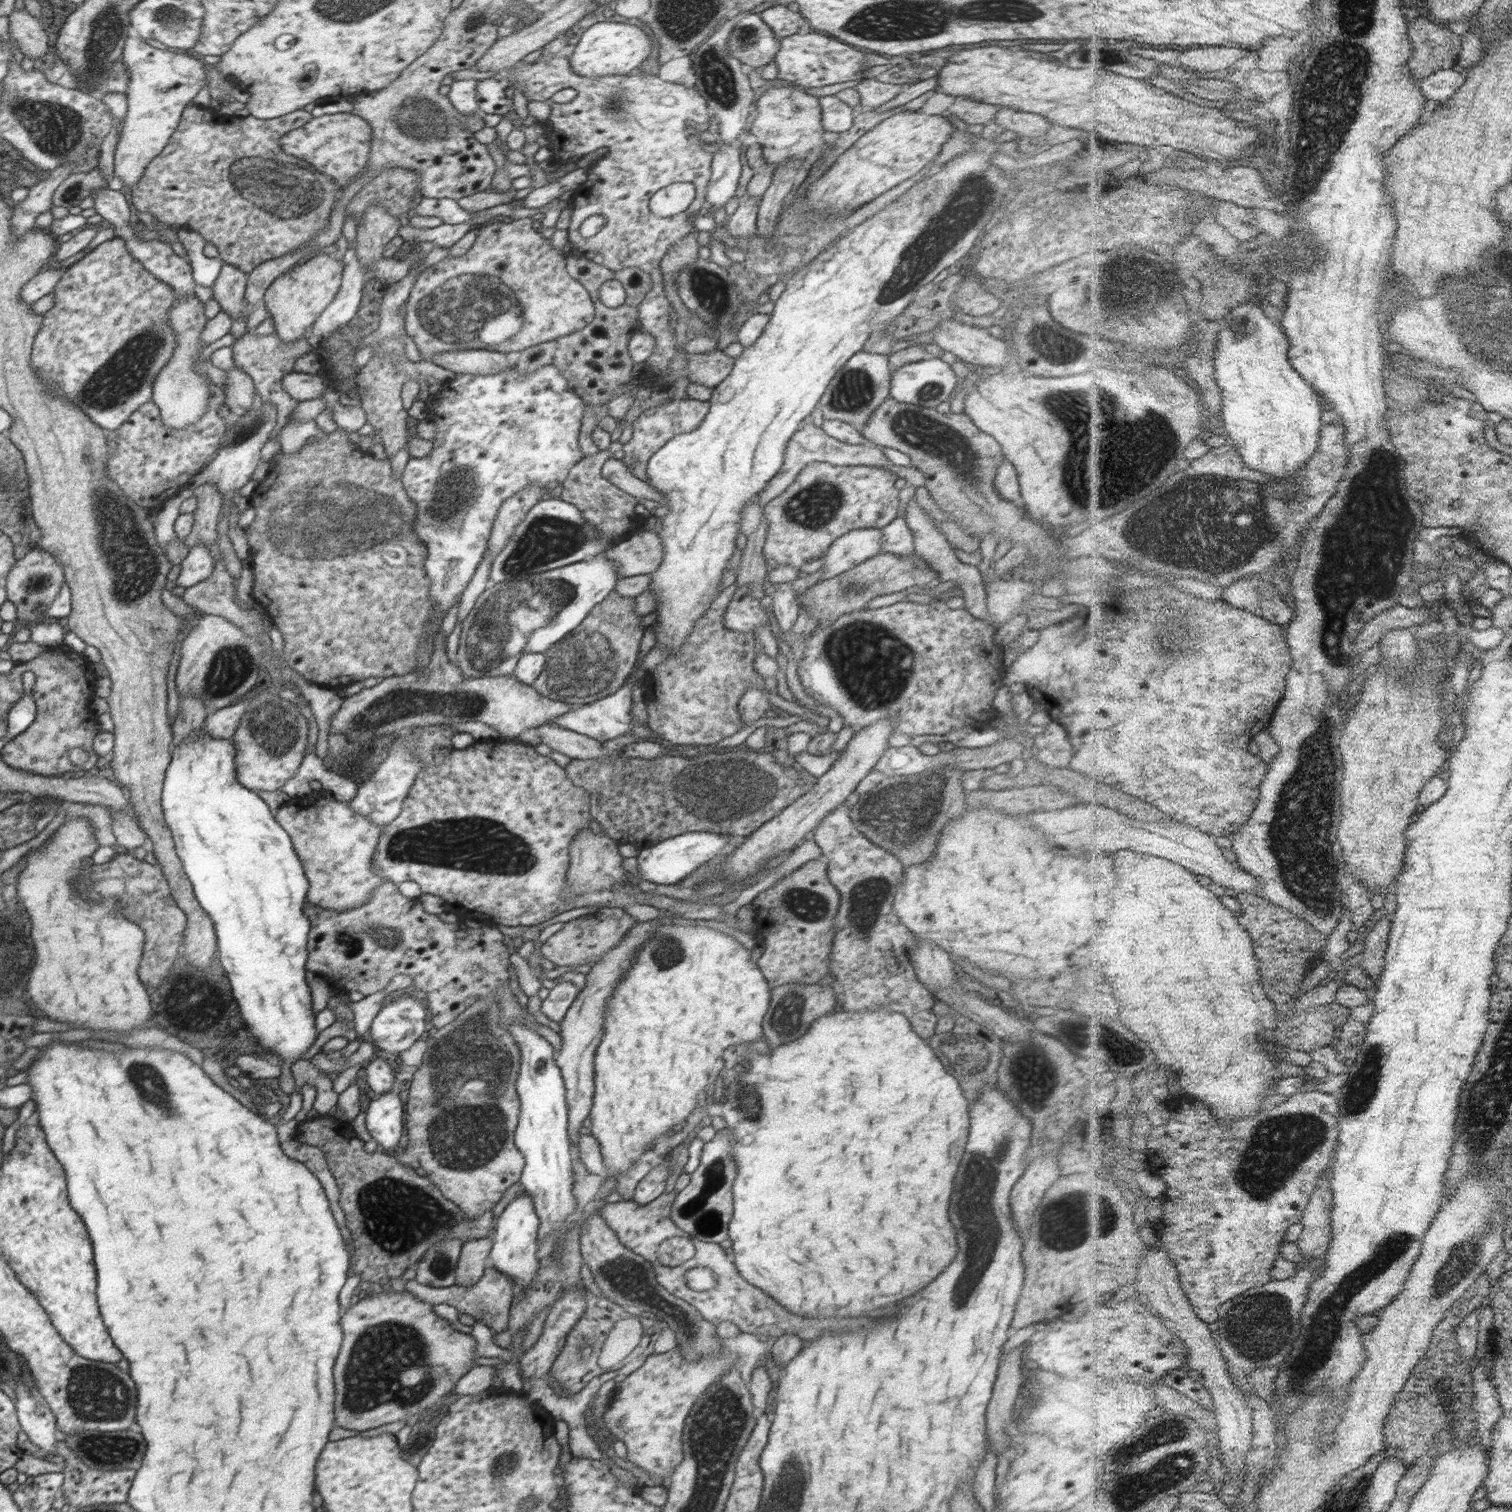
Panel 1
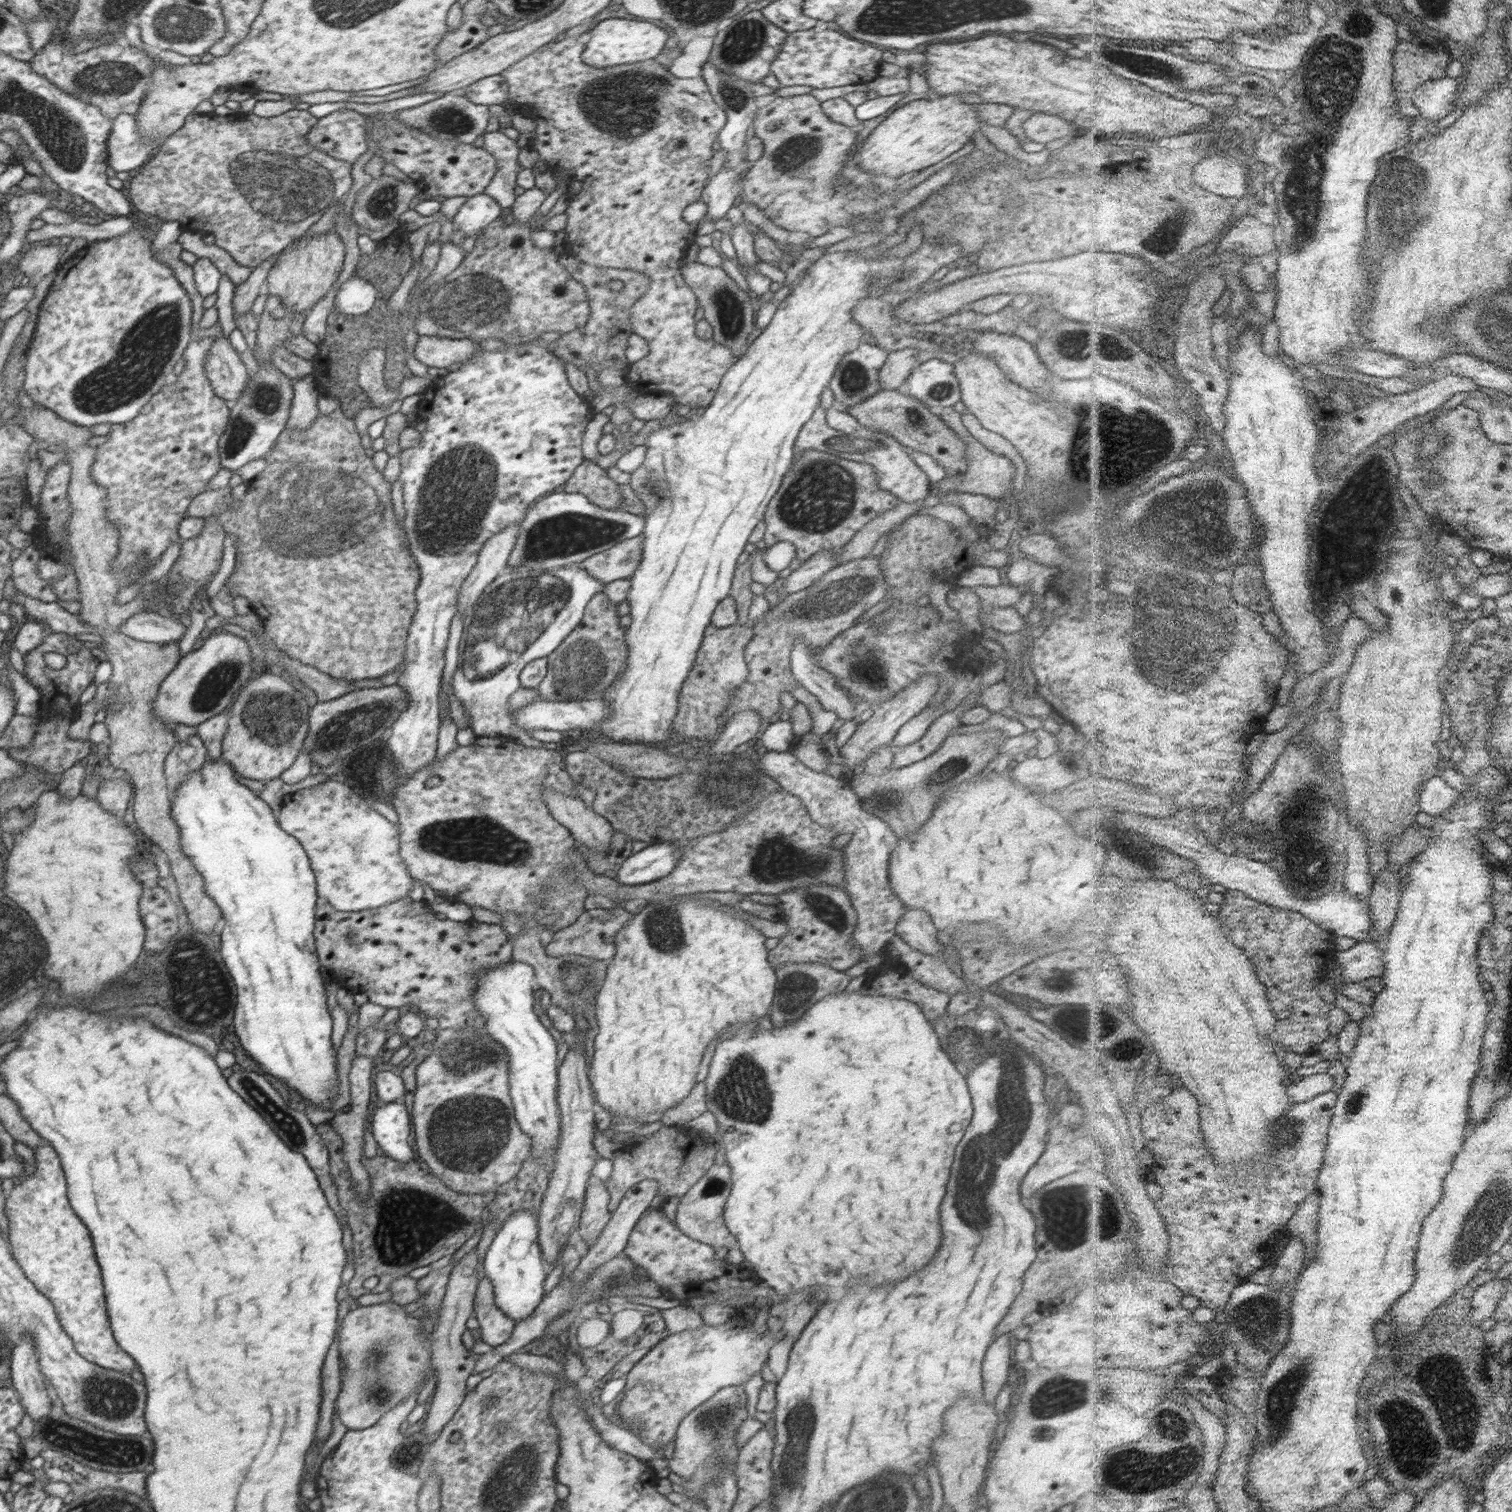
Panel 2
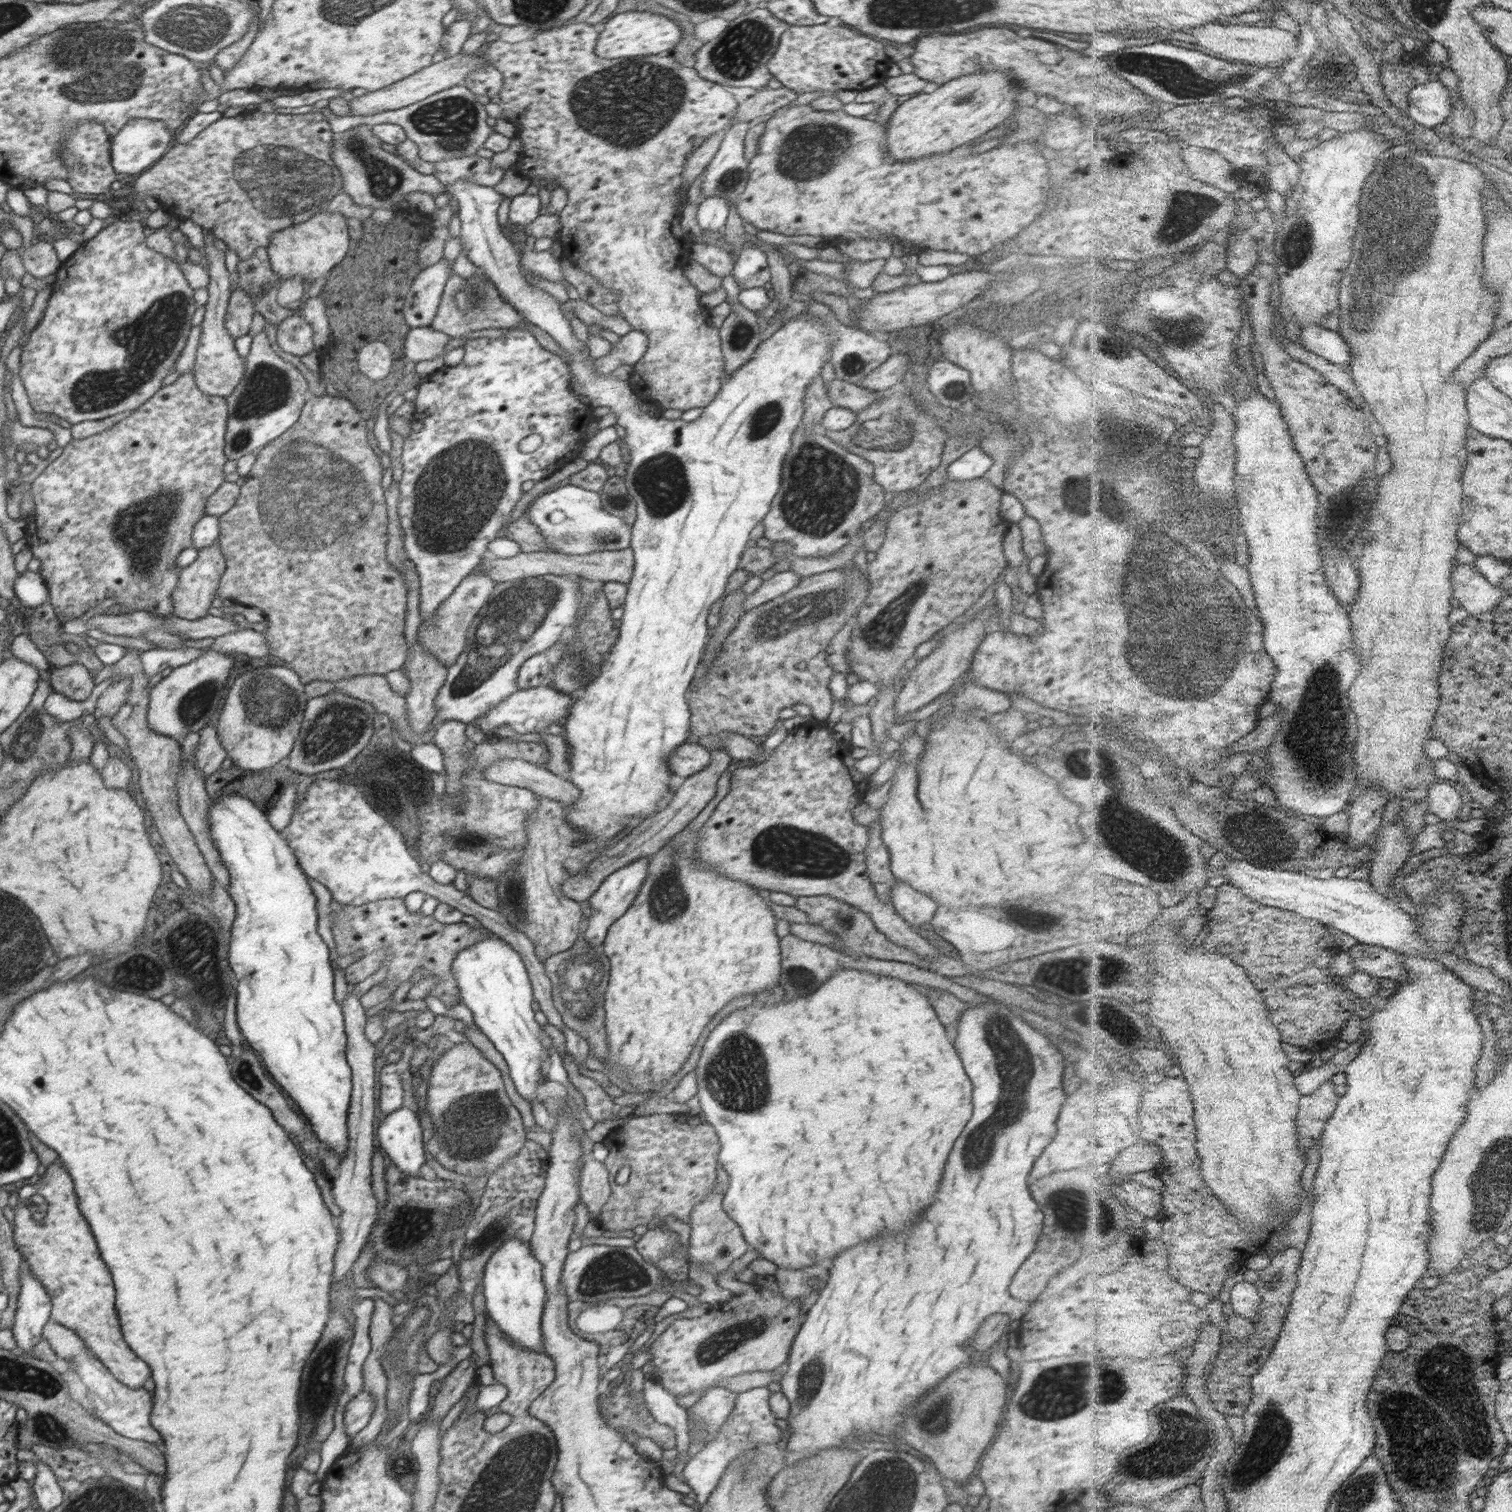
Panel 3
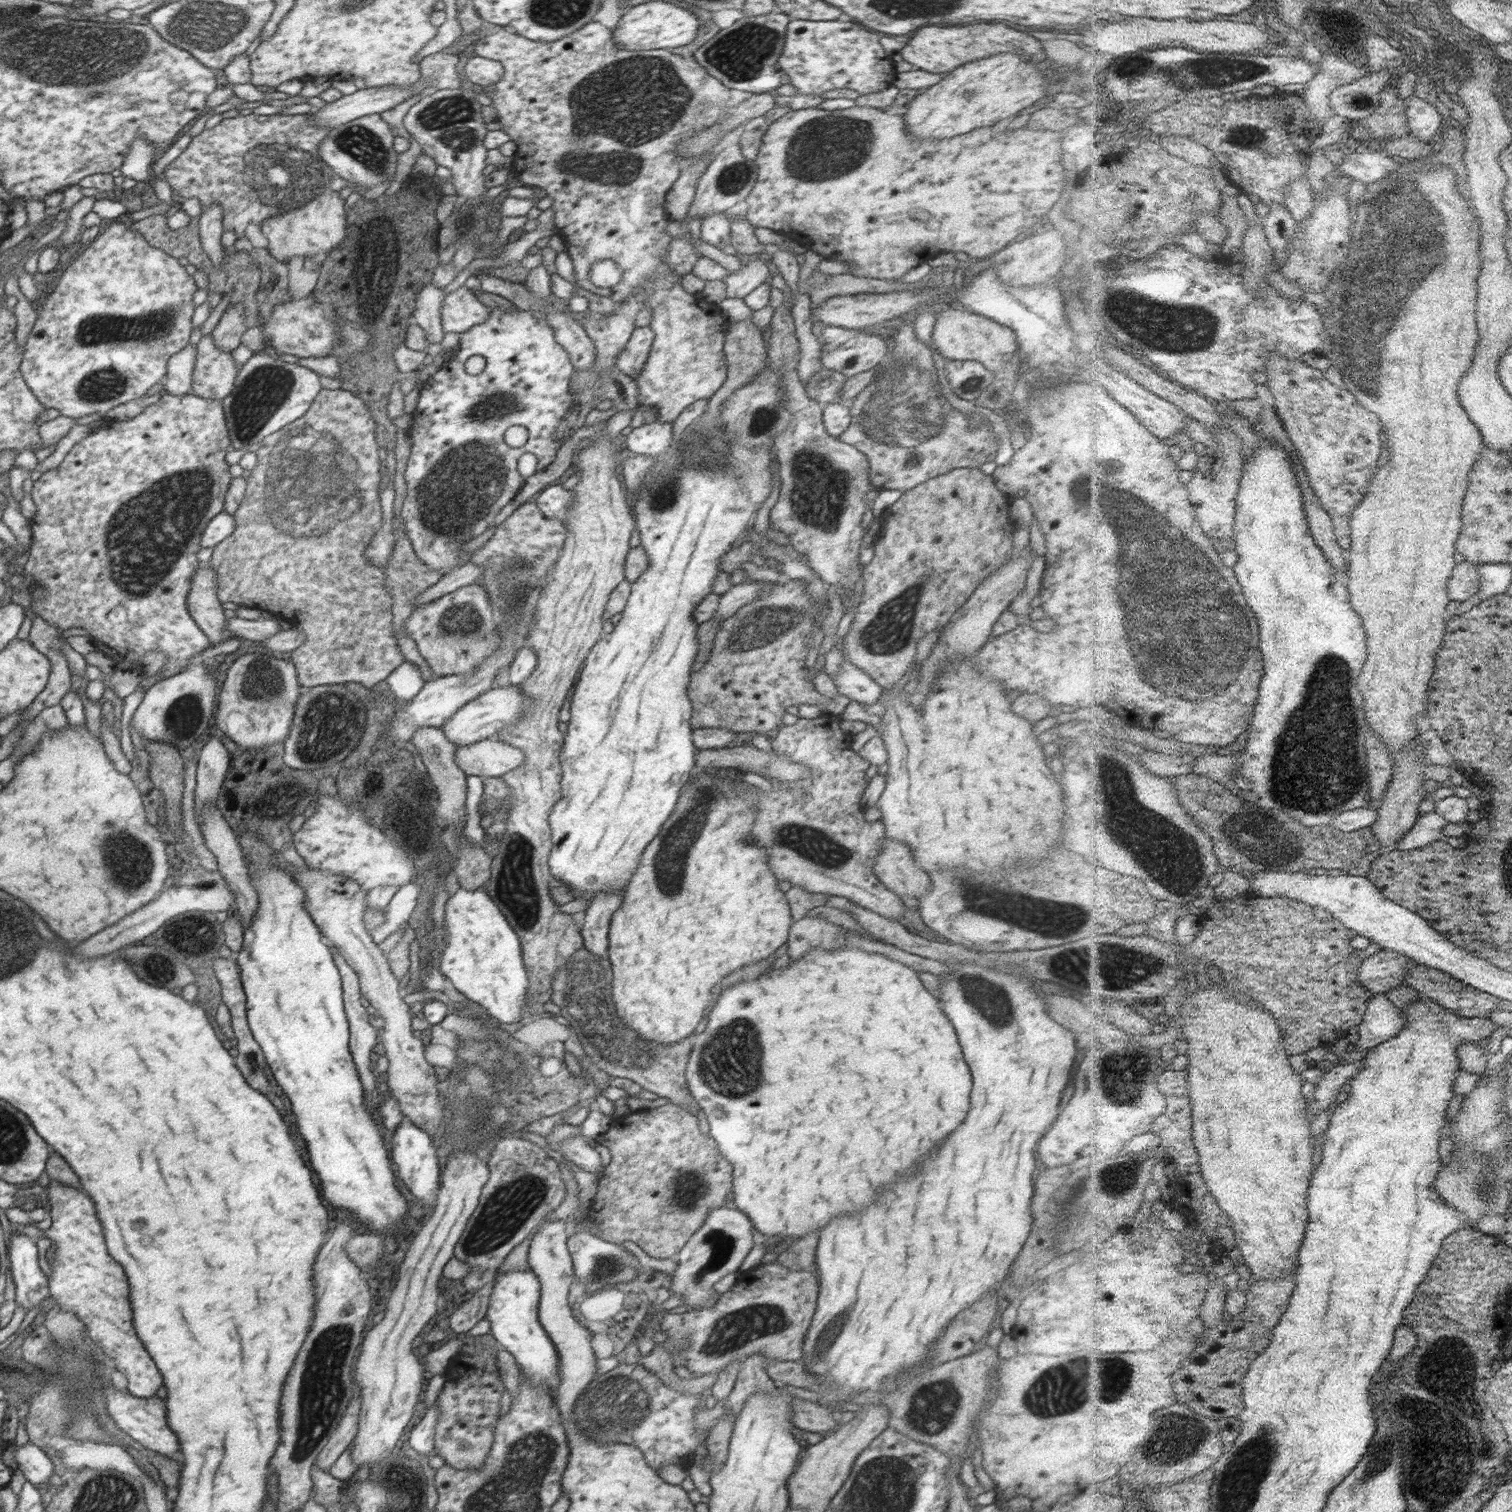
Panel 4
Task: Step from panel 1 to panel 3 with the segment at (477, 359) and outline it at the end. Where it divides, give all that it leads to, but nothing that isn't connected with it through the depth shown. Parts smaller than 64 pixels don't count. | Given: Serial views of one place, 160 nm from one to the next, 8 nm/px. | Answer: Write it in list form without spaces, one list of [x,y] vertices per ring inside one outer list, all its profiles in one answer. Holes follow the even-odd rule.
[[[430,326],[412,328],[405,339],[405,356],[414,363],[422,362],[422,360],[434,360],[440,354],[446,353],[444,350],[450,340],[451,336],[434,330]]]

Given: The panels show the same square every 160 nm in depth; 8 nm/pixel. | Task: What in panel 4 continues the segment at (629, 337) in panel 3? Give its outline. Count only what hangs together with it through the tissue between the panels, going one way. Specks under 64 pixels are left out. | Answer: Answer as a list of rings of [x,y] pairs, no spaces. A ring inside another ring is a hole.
[[[649,326],[635,328],[622,352],[618,353],[615,358],[617,372],[622,372],[630,378],[636,378],[648,358],[653,338],[654,333]]]

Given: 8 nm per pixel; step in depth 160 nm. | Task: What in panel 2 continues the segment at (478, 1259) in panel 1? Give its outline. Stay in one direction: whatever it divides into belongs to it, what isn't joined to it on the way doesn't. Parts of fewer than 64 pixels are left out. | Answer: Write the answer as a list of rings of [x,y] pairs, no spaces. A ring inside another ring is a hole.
[[[477,1249],[468,1252],[458,1264],[451,1270],[445,1297],[438,1314],[435,1328],[432,1330],[433,1343],[431,1352],[431,1363],[437,1370],[437,1385],[433,1393],[432,1404],[427,1412],[422,1432],[432,1444],[441,1433],[444,1425],[453,1417],[461,1407],[466,1397],[466,1380],[473,1374],[475,1360],[472,1353],[466,1350],[462,1343],[462,1335],[466,1328],[466,1321],[474,1315],[474,1299],[478,1286],[478,1253]]]

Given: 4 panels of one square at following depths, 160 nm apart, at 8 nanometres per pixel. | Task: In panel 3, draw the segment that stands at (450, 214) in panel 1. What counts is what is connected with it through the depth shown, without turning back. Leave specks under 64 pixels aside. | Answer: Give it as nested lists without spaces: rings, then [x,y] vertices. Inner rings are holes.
[[[466,179],[456,181],[456,183],[454,183],[450,189],[447,189],[447,191],[450,197],[452,196],[458,201],[457,211],[461,222],[459,236],[461,240],[460,245],[462,251],[464,250],[466,252],[468,260],[479,268],[479,271],[484,278],[488,278],[490,282],[492,281],[493,284],[495,284],[501,296],[518,310],[527,322],[535,324],[538,328],[547,332],[558,344],[560,344],[560,346],[562,346],[562,348],[566,349],[567,353],[570,354],[572,362],[568,366],[571,372],[570,388],[573,394],[576,394],[581,402],[586,404],[589,409],[608,407],[615,411],[620,424],[624,426],[627,431],[623,442],[628,445],[632,460],[630,461],[624,476],[624,481],[627,491],[632,495],[632,498],[636,500],[637,517],[634,524],[631,526],[631,547],[633,548],[633,558],[635,559],[635,563],[633,575],[631,576],[630,582],[627,583],[627,596],[625,603],[623,604],[624,616],[622,616],[620,628],[617,630],[618,638],[614,641],[613,647],[609,649],[610,652],[605,654],[604,658],[601,658],[597,673],[594,673],[593,676],[590,677],[590,683],[586,683],[584,688],[581,689],[581,692],[575,695],[575,703],[571,707],[566,720],[563,721],[563,727],[566,731],[566,743],[570,745],[567,753],[568,762],[571,766],[570,772],[568,773],[570,776],[569,781],[573,790],[576,791],[576,793],[577,791],[579,792],[579,799],[574,804],[567,806],[565,819],[568,824],[575,828],[576,832],[588,835],[599,845],[605,845],[608,840],[612,840],[615,836],[623,836],[623,830],[626,828],[626,825],[627,830],[628,828],[634,828],[639,824],[640,820],[650,818],[650,816],[653,816],[658,810],[661,810],[666,802],[668,802],[664,800],[664,798],[668,796],[669,780],[672,776],[670,771],[668,771],[666,762],[670,753],[686,742],[691,735],[690,706],[688,705],[689,686],[693,682],[696,669],[700,667],[700,662],[703,653],[705,652],[705,647],[707,646],[707,640],[709,638],[707,624],[709,610],[716,601],[722,599],[730,575],[738,569],[738,562],[740,562],[742,552],[744,552],[748,540],[750,540],[750,532],[754,530],[756,524],[763,522],[763,518],[771,509],[771,502],[779,491],[782,482],[784,459],[788,452],[791,451],[793,435],[795,434],[795,430],[804,421],[804,392],[806,392],[808,384],[810,384],[814,378],[820,376],[822,367],[825,362],[829,360],[831,349],[833,348],[833,341],[836,339],[836,336],[831,336],[831,330],[826,324],[826,319],[810,315],[806,307],[795,307],[794,311],[790,314],[790,319],[768,338],[764,337],[764,340],[754,351],[752,358],[725,379],[713,402],[708,404],[708,407],[704,408],[704,411],[696,420],[687,422],[683,419],[669,420],[662,416],[648,415],[647,413],[640,411],[640,398],[633,393],[628,380],[622,381],[616,379],[616,377],[611,374],[603,374],[602,372],[597,372],[597,370],[595,370],[596,359],[590,357],[589,348],[585,347],[583,343],[578,341],[572,334],[570,321],[561,311],[560,302],[547,291],[544,291],[537,286],[532,288],[528,285],[527,280],[521,273],[520,255],[518,255],[518,252],[514,249],[514,244],[504,236],[502,231],[500,231],[501,225],[498,223],[496,212],[498,212],[498,208],[500,208],[500,203],[506,197],[496,193],[492,187],[484,187],[470,183],[470,181],[466,181]]]

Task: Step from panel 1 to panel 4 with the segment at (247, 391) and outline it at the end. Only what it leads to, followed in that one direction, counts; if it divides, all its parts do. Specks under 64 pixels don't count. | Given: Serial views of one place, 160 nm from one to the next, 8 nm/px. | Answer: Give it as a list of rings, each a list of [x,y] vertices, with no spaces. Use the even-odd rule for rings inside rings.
[[[215,202],[202,211],[199,220],[199,237],[202,249],[214,264],[214,267],[222,265],[224,257],[223,246],[220,237],[223,232],[223,210]],[[210,333],[202,336],[196,347],[191,392],[204,399],[229,397],[239,373],[234,357],[218,348]]]

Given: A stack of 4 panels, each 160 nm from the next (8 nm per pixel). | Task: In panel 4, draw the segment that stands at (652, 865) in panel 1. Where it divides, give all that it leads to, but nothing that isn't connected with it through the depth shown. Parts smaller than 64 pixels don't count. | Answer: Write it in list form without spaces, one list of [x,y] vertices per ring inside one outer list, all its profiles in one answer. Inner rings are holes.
[[[624,890],[596,894],[585,912],[581,935],[584,947],[591,952],[593,959],[606,956],[609,947],[609,924],[612,915],[622,904],[623,893]]]

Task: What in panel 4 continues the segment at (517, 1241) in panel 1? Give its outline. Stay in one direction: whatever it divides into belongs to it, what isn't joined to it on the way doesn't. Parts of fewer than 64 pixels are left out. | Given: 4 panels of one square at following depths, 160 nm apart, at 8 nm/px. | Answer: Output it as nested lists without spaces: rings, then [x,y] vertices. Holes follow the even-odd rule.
[[[531,1268],[525,1271],[506,1271],[493,1277],[495,1283],[486,1316],[490,1321],[491,1334],[514,1356],[522,1370],[522,1378],[526,1377],[537,1390],[548,1387],[550,1393],[553,1393],[560,1382],[559,1358],[554,1343],[539,1321],[539,1278]]]

